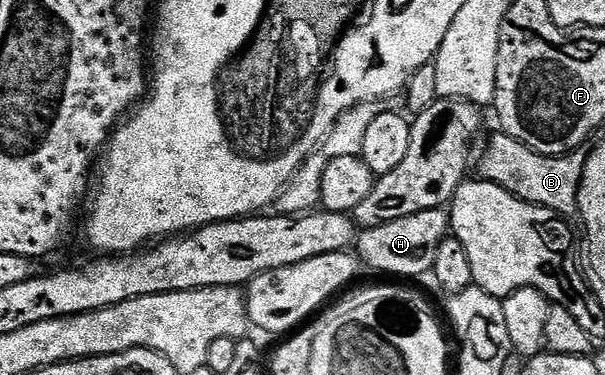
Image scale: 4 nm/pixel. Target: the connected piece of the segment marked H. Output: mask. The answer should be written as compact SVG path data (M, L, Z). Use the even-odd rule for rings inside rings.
M445 208L423 210L419 214L407 214L407 218L395 218L374 228L366 228L356 237L355 252L360 263L389 276L421 276L432 273L435 250L439 242L450 235L449 213Z

